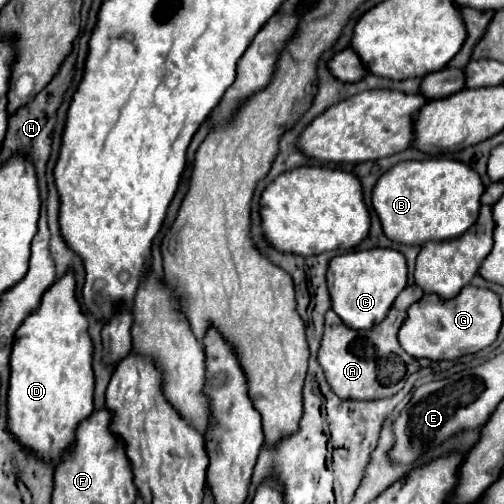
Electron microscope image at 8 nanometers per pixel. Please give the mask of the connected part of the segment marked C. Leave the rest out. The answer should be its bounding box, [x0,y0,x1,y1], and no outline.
[328,249,406,329]

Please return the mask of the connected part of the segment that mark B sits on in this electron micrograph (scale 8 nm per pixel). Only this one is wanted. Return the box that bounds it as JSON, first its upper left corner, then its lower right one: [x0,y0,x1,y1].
[372,159,484,245]

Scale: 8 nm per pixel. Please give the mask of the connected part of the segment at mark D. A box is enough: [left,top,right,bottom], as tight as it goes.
[8,271,94,463]

